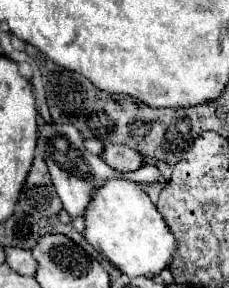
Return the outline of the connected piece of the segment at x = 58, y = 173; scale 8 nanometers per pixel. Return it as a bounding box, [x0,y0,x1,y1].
[38,124,160,218]

